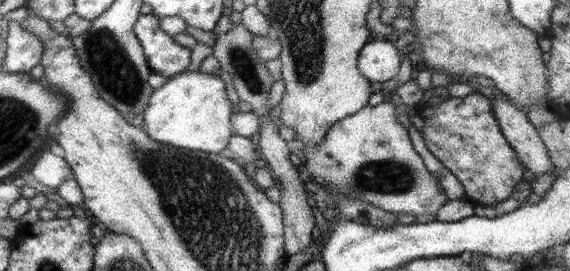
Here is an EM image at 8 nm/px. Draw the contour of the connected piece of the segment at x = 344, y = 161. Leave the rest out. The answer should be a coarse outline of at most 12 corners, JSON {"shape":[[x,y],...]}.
{"shape":[[388,98],[304,144],[301,174],[388,213],[448,201]]}

